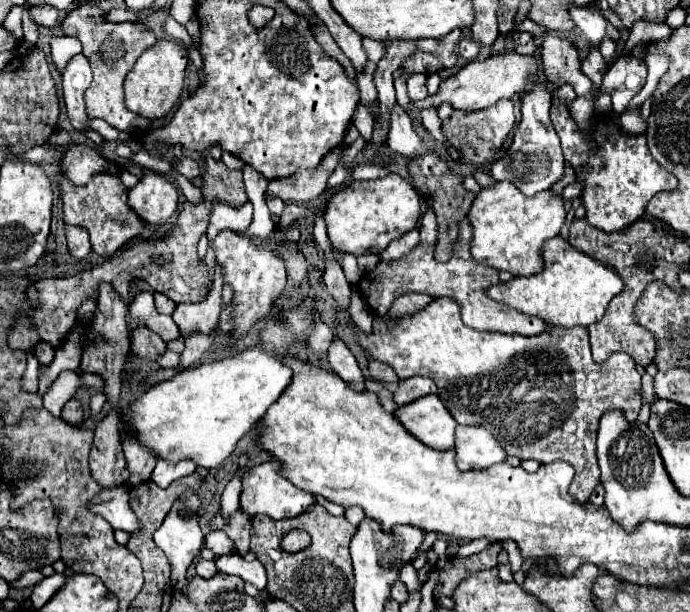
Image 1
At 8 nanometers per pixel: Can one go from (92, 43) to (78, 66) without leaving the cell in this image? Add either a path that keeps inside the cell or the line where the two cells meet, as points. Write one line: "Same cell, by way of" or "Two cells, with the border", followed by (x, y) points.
Two cells, with the border (82, 53), (88, 58), (92, 70), (92, 82), (90, 83), (90, 86), (89, 88), (87, 88), (87, 91), (84, 95), (86, 113), (91, 120)

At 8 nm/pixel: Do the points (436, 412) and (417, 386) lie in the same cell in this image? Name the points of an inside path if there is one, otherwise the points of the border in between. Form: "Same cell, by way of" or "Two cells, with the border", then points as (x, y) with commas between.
Two cells, with the border (400, 407), (409, 405), (411, 404), (411, 402), (416, 402), (417, 400), (419, 400), (419, 398), (428, 396), (429, 394), (438, 393)

